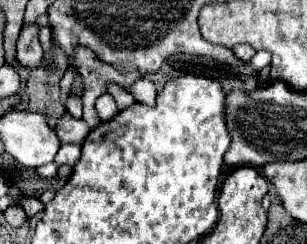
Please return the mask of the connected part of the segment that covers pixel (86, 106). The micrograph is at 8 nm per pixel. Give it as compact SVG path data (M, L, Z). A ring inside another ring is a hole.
M79 47L75 59L71 61L71 67L75 67L83 79L83 121L93 129L95 123L95 99L105 93L105 85L109 81L121 85L123 89L129 89L129 85L139 79L139 73L119 73L115 67L105 65L97 61L97 57L85 49Z

